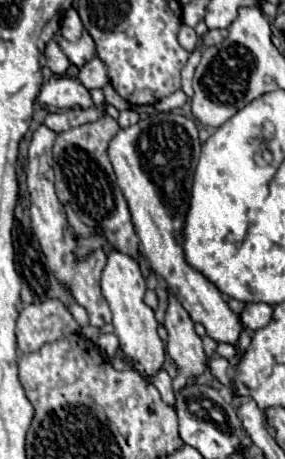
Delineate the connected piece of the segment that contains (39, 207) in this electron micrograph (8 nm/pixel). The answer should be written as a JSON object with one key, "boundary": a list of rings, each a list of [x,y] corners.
{"boundary":[[[41,126],[37,128],[37,132],[33,134],[33,140],[29,144],[29,166],[27,166],[27,186],[29,186],[29,194],[31,194],[31,224],[33,224],[33,232],[39,238],[41,250],[49,260],[51,270],[55,272],[55,276],[59,278],[61,284],[71,286],[71,294],[73,298],[89,312],[89,320],[91,326],[103,328],[105,324],[111,322],[111,310],[107,306],[107,300],[101,294],[101,272],[105,268],[107,256],[103,250],[97,250],[91,254],[91,258],[83,260],[83,262],[75,262],[73,256],[73,248],[75,248],[75,236],[67,224],[65,212],[61,202],[57,200],[55,188],[53,188],[53,174],[49,172],[39,172],[37,170],[37,162],[45,162],[49,158],[49,150],[51,150],[51,140],[53,140],[53,132],[49,132],[49,128]]]}

